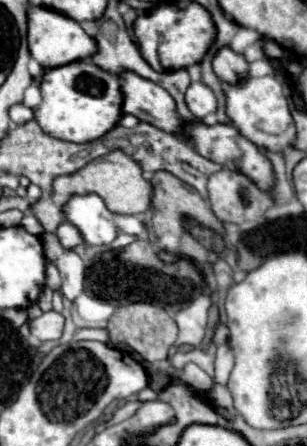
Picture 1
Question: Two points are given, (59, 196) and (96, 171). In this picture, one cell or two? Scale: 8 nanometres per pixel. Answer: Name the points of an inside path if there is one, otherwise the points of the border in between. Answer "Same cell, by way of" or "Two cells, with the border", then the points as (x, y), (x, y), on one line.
Same cell, by way of (65, 194), (80, 183)

